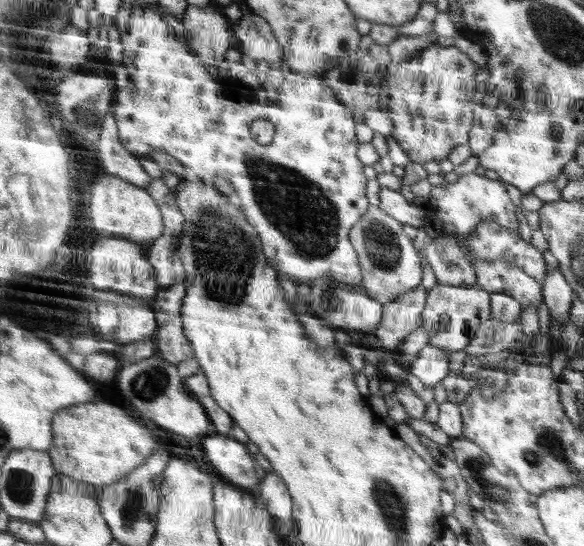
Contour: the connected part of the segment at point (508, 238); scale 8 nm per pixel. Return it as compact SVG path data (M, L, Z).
M482 222L472 234L451 238L441 235L437 239L428 241L424 247L426 260L435 273L438 284L449 284L451 286L465 286L477 284L477 272L473 268L471 257L478 259L505 259L511 264L522 268L527 274L534 277L539 283L546 278L548 266L545 266L545 254L537 252L531 243L521 240L517 230L503 228L494 222Z

